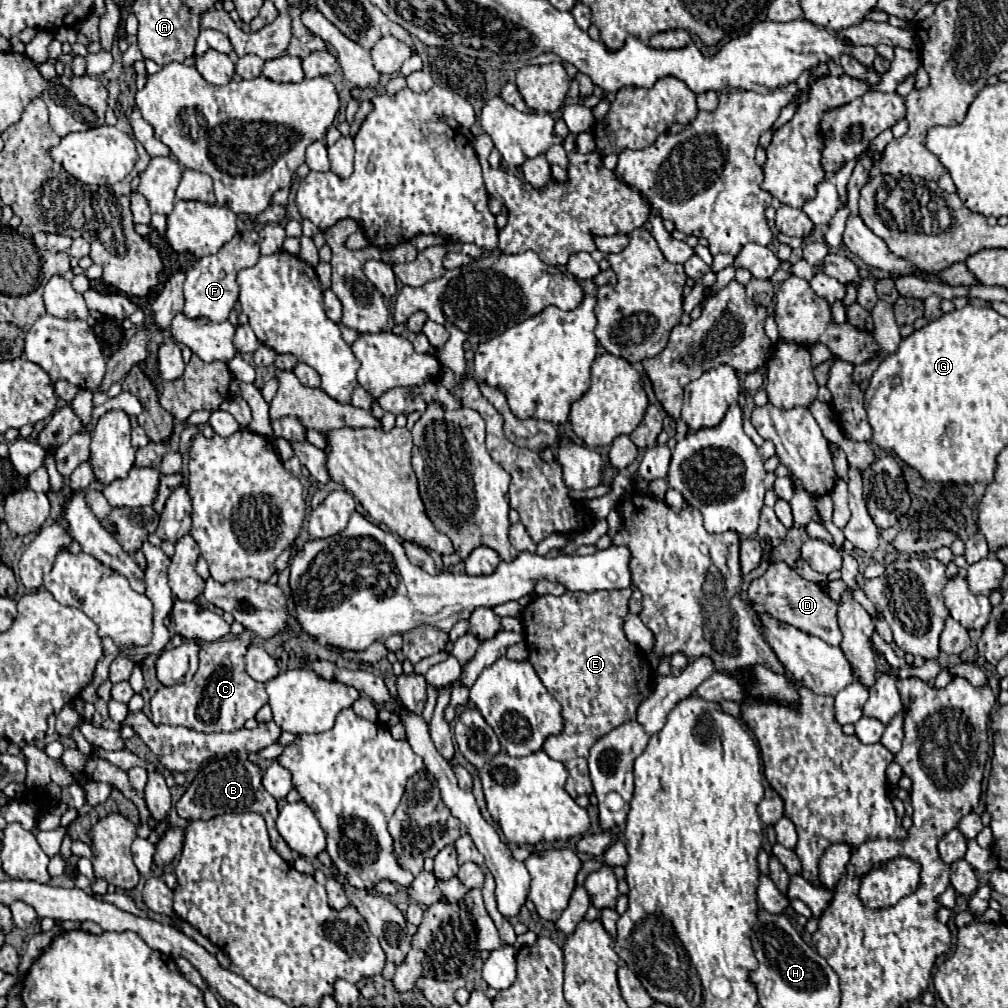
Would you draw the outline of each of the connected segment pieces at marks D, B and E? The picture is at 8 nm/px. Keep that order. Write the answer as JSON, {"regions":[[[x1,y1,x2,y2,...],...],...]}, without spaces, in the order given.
{"regions":[[[770,564,766,574,758,580,754,580,748,588,748,600,754,604,756,612,768,612,780,622,792,624,798,630,818,636,824,642,838,646,842,640,842,632,836,622,836,610,838,604,814,582,806,582,802,576,798,576,794,570,788,570,786,564]],[[234,754,212,758,206,766,202,766,202,770,196,774,192,784,184,792,184,796,178,800,176,812,184,820,210,820,210,818,214,818,218,814,228,814,228,812,256,812,266,820,272,848,288,864,294,864,294,852,288,848,288,844,284,842,284,838,280,836,280,832,274,826,276,816,278,816,276,800,264,790,262,770,250,760,240,760]],[[632,588,626,590,600,590,594,594,567,591,562,596,542,596,540,600,532,600,522,612,522,626,524,626,524,640,530,652,530,662,536,668,540,680,548,688,548,692,562,704,564,716,564,730,558,736,550,736,544,742,544,752,566,766,568,782,566,792,572,798,578,796,592,796,592,782,588,774,588,752,598,738,608,734,610,730,618,728,624,722,636,720,638,706,652,694,656,686,656,674,646,658,646,654,632,642,628,642,624,634,624,618,628,614,628,600,632,595]]]}

